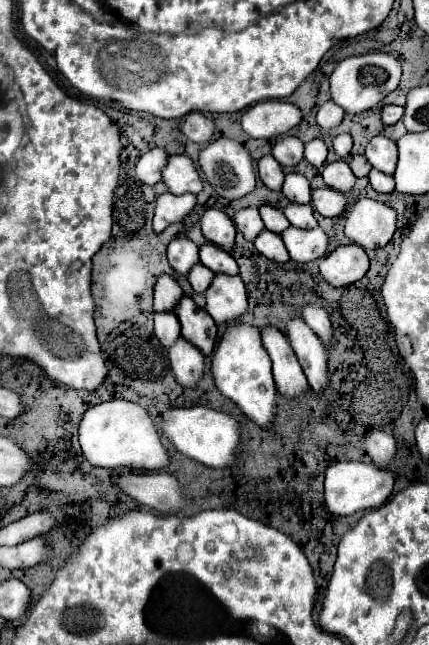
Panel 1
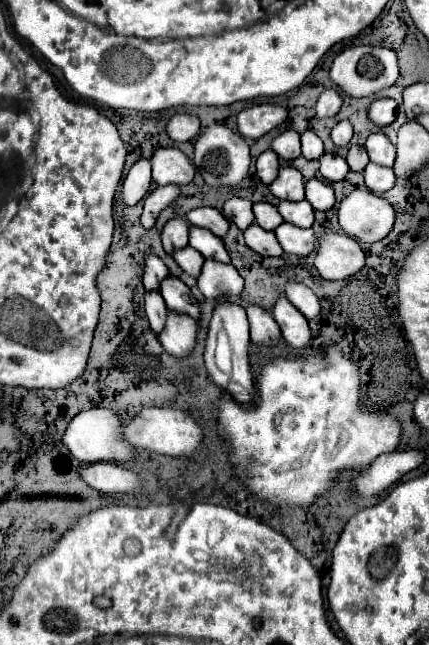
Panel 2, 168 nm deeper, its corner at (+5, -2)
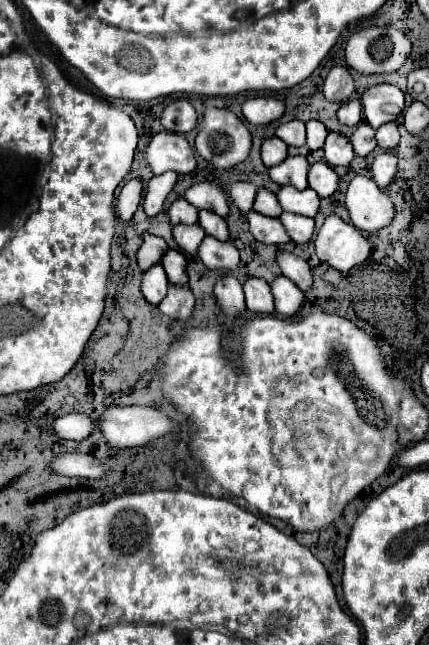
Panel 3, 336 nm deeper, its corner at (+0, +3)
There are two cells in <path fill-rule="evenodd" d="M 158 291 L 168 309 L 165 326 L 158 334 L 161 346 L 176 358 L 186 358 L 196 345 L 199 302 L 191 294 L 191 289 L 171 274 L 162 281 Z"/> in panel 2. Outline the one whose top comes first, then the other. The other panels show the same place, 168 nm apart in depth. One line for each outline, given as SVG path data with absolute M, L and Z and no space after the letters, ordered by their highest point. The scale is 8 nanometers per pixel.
M169 274L158 290L170 311L178 311L189 315L192 319L199 320L200 305L191 294L191 289L187 285Z
M167 310L165 326L158 334L164 351L176 358L186 358L196 345L197 324L187 314Z

